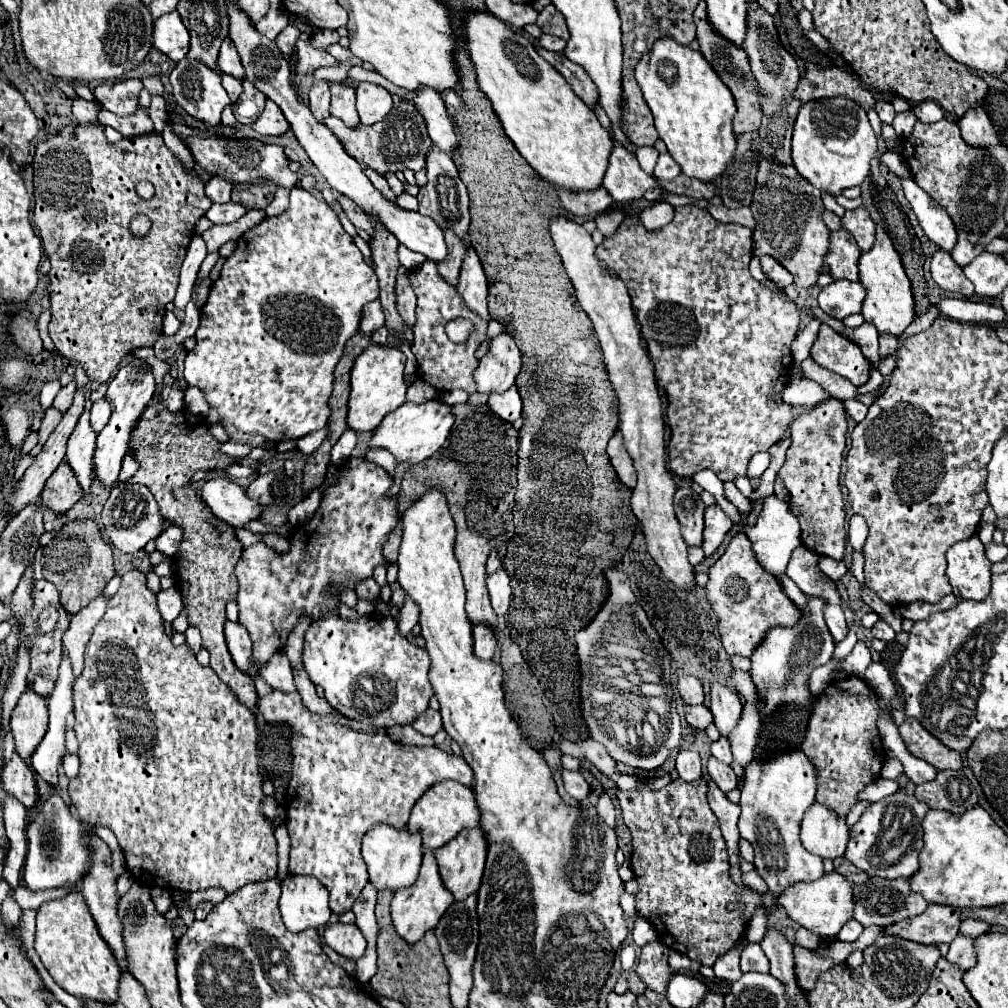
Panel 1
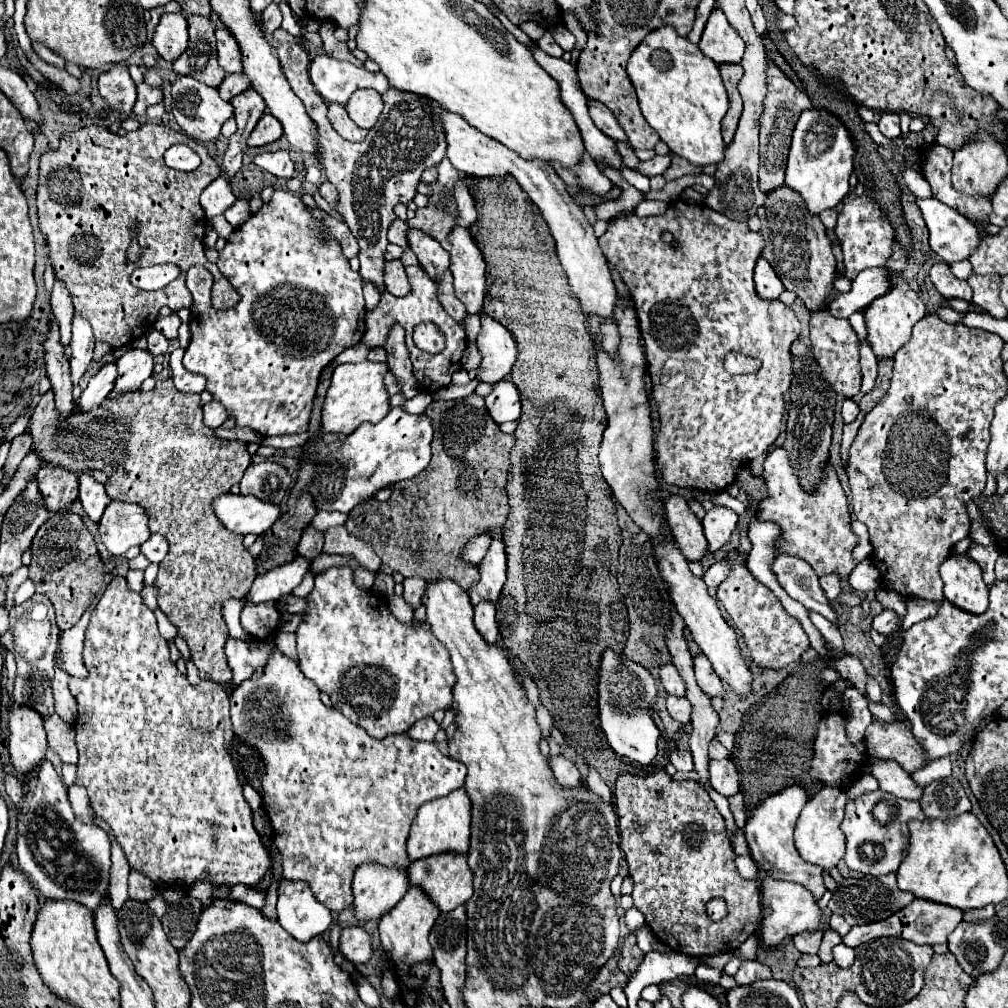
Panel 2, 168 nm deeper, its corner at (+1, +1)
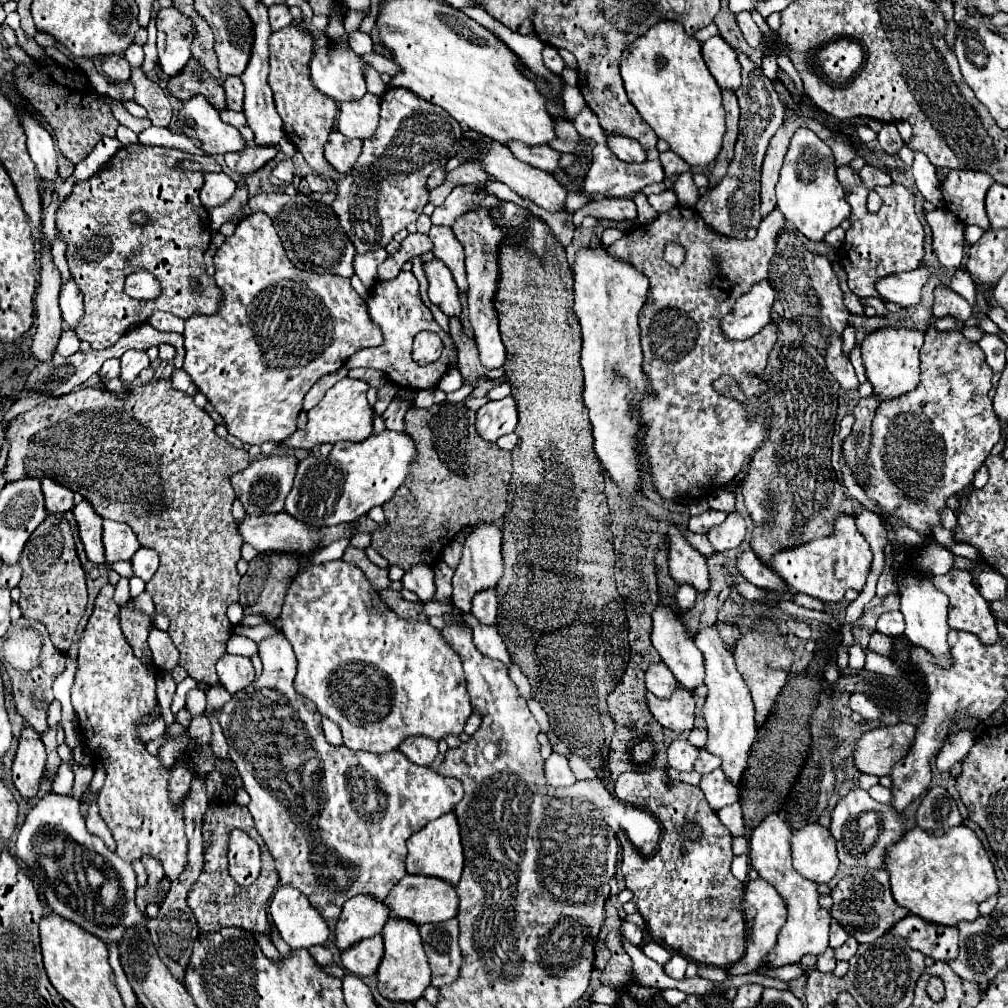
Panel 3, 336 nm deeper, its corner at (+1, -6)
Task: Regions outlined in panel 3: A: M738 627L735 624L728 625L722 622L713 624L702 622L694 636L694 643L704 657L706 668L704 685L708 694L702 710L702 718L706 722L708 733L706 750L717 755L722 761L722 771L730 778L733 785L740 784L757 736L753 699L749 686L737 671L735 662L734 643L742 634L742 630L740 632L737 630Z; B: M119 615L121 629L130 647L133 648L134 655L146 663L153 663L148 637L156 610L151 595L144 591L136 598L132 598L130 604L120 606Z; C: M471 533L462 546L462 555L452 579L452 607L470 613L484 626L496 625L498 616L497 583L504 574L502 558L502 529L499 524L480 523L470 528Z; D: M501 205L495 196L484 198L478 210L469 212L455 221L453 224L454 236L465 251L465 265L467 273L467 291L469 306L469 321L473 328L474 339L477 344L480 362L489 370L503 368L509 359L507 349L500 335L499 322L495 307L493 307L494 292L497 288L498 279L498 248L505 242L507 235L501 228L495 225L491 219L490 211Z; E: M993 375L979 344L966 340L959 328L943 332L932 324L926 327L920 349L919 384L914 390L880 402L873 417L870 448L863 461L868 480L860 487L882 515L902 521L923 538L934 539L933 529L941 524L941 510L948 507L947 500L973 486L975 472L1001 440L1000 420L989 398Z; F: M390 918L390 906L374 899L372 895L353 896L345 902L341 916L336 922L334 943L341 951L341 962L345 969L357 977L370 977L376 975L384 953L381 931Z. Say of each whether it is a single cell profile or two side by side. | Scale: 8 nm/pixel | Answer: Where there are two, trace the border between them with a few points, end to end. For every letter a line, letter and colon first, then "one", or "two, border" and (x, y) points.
A: two, border (718, 623), (717, 626), (721, 637), (733, 647)
B: two, border (130, 602), (141, 611), (152, 622)
C: two, border (495, 589), (491, 587), (479, 591), (472, 598), (470, 613)
D: one
E: one
F: two, border (379, 933), (363, 938), (341, 951)

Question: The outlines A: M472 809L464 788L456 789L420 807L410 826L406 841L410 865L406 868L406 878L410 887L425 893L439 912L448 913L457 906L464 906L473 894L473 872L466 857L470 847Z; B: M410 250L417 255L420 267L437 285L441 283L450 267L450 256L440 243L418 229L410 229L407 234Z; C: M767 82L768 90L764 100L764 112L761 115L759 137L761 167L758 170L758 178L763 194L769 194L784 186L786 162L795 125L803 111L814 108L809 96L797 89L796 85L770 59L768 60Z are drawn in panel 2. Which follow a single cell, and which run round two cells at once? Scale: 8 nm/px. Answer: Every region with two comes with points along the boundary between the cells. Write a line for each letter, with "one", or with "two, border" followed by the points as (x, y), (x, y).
A: two, border (465, 856), (457, 853), (441, 852), (410, 862)
B: one
C: one

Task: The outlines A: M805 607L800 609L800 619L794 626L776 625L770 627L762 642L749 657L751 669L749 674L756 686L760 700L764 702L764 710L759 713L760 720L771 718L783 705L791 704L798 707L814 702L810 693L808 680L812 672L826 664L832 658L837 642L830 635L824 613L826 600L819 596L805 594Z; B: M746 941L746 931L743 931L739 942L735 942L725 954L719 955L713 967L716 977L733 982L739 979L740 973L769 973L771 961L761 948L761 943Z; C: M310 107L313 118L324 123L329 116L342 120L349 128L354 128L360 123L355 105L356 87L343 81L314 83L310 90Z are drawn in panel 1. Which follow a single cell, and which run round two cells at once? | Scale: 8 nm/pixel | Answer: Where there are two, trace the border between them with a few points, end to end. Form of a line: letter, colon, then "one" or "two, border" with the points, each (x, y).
A: one
B: two, border (747, 942), (742, 947), (740, 953), (738, 962), (740, 972)
C: two, border (329, 83), (329, 111), (331, 113)

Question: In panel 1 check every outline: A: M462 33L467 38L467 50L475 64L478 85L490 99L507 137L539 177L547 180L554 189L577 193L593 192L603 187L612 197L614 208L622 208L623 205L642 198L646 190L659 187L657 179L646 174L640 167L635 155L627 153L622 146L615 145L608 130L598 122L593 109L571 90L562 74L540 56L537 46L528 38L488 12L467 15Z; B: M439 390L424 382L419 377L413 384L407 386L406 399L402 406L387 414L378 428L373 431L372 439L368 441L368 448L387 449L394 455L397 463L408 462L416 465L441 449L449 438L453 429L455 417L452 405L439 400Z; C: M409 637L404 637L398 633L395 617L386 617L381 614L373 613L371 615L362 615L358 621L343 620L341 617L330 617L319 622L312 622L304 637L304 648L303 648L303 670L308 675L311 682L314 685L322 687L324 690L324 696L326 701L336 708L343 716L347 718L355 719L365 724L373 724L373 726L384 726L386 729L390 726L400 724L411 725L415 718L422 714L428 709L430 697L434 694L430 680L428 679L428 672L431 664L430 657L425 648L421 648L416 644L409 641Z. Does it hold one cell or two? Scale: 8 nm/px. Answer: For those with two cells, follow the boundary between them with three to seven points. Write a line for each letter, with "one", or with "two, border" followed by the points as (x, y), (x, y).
A: two, border (614, 144), (609, 153), (602, 186)
B: two, border (437, 398), (433, 397), (419, 403), (407, 401)
C: one

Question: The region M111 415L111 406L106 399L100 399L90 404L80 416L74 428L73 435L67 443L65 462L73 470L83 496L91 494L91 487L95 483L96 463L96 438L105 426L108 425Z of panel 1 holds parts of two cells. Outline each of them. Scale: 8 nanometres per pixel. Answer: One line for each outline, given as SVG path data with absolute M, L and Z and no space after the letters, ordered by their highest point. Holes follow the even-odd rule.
M100 399L98 402L95 401L90 404L89 408L89 418L94 433L96 435L101 434L110 420L111 406L106 399Z
M90 408L84 410L79 422L74 428L73 435L67 443L65 462L68 462L73 470L83 496L91 494L91 487L95 483L96 463L94 463L94 452L96 451L97 435L90 423Z

